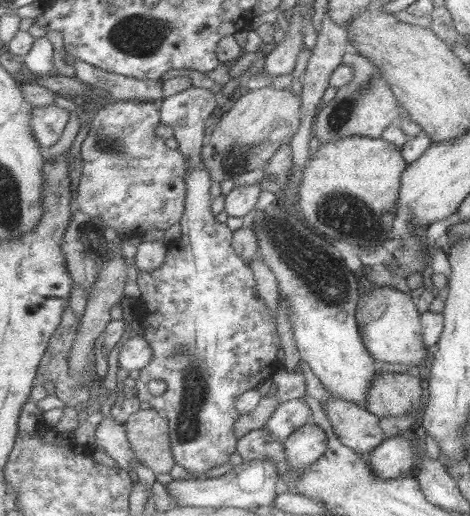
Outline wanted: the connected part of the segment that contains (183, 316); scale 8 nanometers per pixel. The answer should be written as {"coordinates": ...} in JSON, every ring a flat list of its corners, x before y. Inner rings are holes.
{"coordinates":[[208,83,202,88,198,88,196,84,185,90,185,92,175,94,175,96,171,96,171,98,164,99,160,102,163,123,175,128,175,137,180,142,180,149,187,154,187,158,191,158,191,174,190,178,188,178,190,182,190,194,187,197,186,216,183,217,181,222,183,235,177,239,177,242,173,240,173,246,171,246,171,252,168,254,167,262,165,262,163,266,155,269,155,271,141,271,138,277,139,288,143,294,141,297,143,306,141,306,139,316,145,318,146,324,148,325,144,336,149,340,155,355,151,363,149,363,149,366,142,371,136,388,136,396,141,401,147,401,152,405,152,408,160,410,162,414,165,414,165,416,170,419,172,442,174,443,174,456,179,465,183,466,187,471,194,473,194,478,205,478,208,470,217,468,217,466,221,466,221,464,227,464,227,462,230,462,231,456,233,456,235,452,238,452,240,440,238,438,237,424,239,419,243,416,243,412,239,410,238,406,239,397,249,392,249,390,256,389,259,384,264,383,266,380,274,379,274,375,278,373,281,366,279,350,283,349,282,335,280,334,278,324,276,324,276,320,271,316,271,310,269,310,267,302,261,298,259,290,257,290,255,272,253,272,250,262,247,262,247,258,243,258,243,256,235,250,235,232,229,228,226,222,221,222,218,216,213,214,213,202,215,202,215,199,213,199,213,194,211,194,211,188,213,188,214,178,211,177,211,171,206,168,203,154,213,124,219,116,219,102,217,102,217,96,215,96,215,94,216,92],[151,380,165,381,168,385,167,392,162,396,153,396,151,390,149,390]]}

